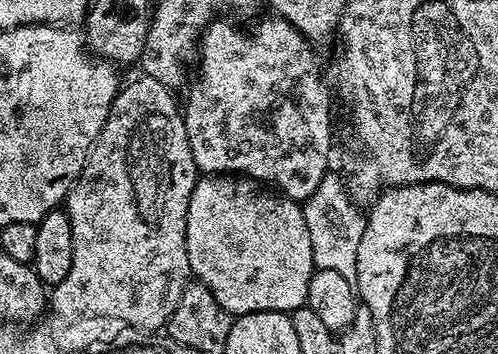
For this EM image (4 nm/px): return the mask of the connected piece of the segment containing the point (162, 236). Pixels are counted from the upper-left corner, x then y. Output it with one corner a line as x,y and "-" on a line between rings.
143,75
137,76
137,81
132,81
123,86
120,92
116,94
114,103
110,107
110,115
108,116
107,123
102,127
102,131
98,135
98,139
94,143
94,147
88,153
88,158
84,164
84,170
80,172
80,178
72,184
72,189
66,198
66,212
70,219
70,231
74,231
74,264
70,267
70,275
66,275
66,279
62,279
62,283
58,283
50,293
50,309
60,309
60,313
72,313
72,309
84,309
84,313
116,313
112,319
116,323
126,323
133,325
136,329
152,329
148,331
160,331
165,328
170,319
170,315
174,315
174,307
178,307
178,299
182,299
182,291
186,291
186,287
190,284
190,272
187,261
187,208
190,205
191,192
194,191
196,182
198,180
198,170
194,163
194,155
190,151
190,139
186,135
186,127
184,126
184,114
178,101
175,101
173,90
167,89
158,79
153,77
146,77

